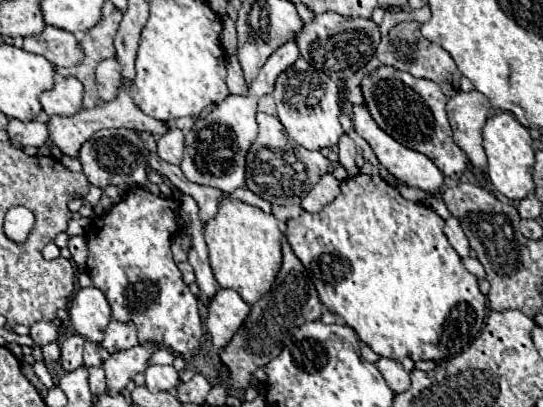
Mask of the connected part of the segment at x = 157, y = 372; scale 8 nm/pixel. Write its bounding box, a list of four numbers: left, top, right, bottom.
[144,365,180,391]

